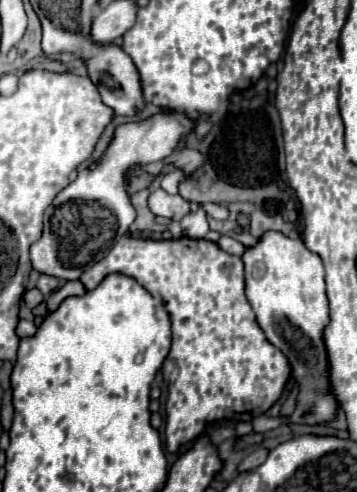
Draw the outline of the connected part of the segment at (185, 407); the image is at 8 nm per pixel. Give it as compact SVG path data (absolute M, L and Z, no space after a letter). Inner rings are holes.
M123 235L105 259L81 275L81 283L87 291L91 291L109 273L121 273L139 281L153 297L165 303L165 311L171 319L171 349L161 367L163 381L167 385L165 447L169 453L177 453L183 445L191 443L209 423L229 417L235 421L253 421L281 397L291 375L291 367L285 355L265 339L255 321L253 309L245 297L245 269L241 257L229 255L219 249L217 243L205 239L181 237L153 241Z

